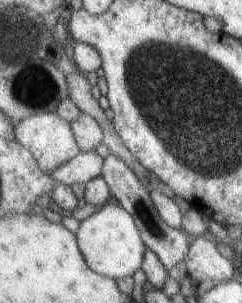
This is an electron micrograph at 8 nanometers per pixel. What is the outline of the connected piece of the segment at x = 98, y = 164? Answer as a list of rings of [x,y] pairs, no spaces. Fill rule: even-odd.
[[[84,151],[53,174],[58,184],[84,183],[86,186],[95,178],[105,174],[106,159],[95,151]]]

